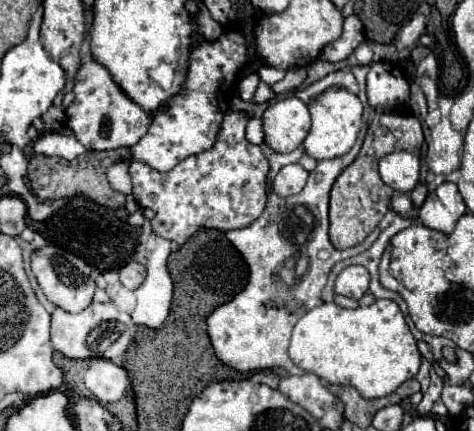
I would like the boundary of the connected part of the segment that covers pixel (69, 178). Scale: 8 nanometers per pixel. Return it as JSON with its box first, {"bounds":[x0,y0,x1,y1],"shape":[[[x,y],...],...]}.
{"bounds":[27,148,131,208],"shape":[[[117,148],[117,150],[109,150],[109,152],[87,152],[87,156],[81,156],[79,160],[67,162],[63,158],[55,158],[55,156],[43,156],[43,154],[33,154],[27,166],[27,178],[31,182],[31,190],[41,198],[41,200],[59,200],[59,198],[71,198],[71,196],[87,196],[103,206],[111,206],[111,208],[119,208],[125,204],[125,194],[115,192],[109,186],[107,180],[107,168],[113,166],[115,162],[121,160],[129,160],[131,158],[131,150],[129,148]]]}

